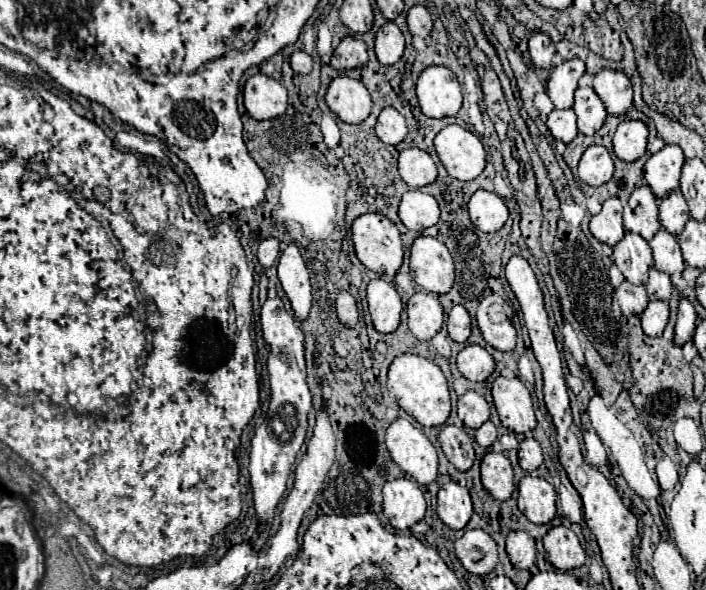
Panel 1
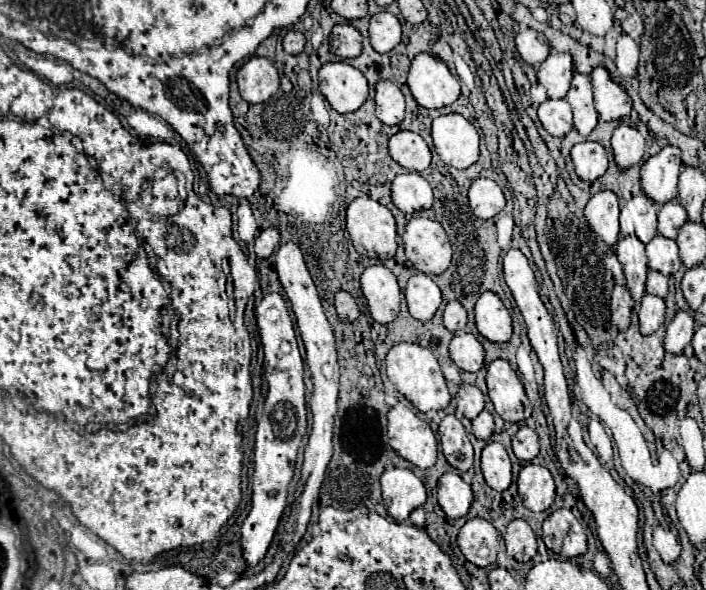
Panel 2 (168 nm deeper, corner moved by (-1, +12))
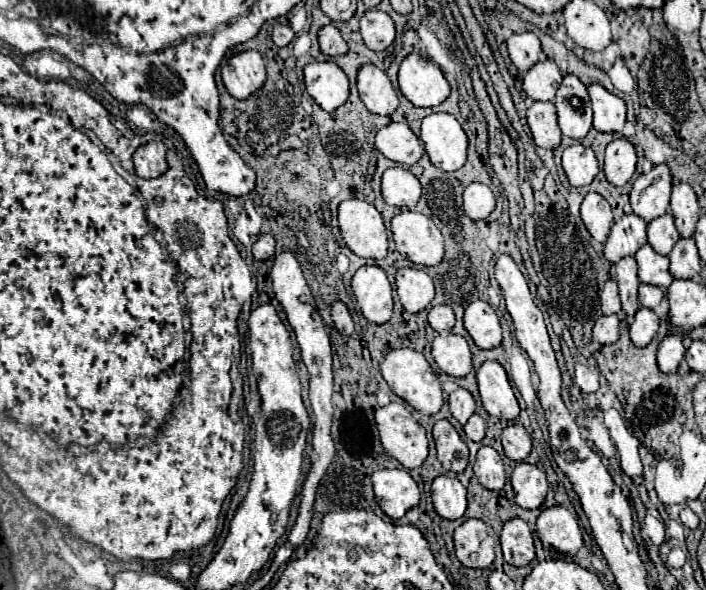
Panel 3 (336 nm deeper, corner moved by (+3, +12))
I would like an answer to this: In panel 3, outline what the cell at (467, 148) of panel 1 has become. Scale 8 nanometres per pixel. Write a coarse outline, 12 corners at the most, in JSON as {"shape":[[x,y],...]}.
{"shape":[[429,114],[421,142],[441,170],[467,160],[467,134],[451,114]]}

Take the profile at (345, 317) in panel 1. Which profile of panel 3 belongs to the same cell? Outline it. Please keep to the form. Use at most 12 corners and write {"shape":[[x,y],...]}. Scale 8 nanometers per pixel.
{"shape":[[341,300],[333,302],[333,324],[343,336],[353,334],[353,318]]}

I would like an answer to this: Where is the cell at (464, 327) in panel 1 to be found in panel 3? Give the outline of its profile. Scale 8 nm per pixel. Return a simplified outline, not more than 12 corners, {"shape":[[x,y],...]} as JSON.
{"shape":[[449,306],[431,308],[427,322],[437,332],[455,326]]}

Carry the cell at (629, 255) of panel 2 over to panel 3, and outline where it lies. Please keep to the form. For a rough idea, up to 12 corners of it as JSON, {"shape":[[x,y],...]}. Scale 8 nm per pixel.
{"shape":[[625,256],[615,264],[623,310],[639,310],[637,262]]}

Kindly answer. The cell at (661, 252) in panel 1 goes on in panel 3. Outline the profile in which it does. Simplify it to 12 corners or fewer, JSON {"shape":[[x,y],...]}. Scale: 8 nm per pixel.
{"shape":[[649,244],[639,248],[641,282],[669,286],[669,258]]}

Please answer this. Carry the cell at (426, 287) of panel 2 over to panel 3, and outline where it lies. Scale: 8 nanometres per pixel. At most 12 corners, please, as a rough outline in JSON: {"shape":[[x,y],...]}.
{"shape":[[401,268],[397,294],[411,314],[425,310],[433,280],[417,268]]}

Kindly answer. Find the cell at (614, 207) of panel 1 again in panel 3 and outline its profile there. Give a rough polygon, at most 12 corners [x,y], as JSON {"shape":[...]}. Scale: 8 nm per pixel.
{"shape":[[589,192],[581,218],[597,242],[607,242],[613,210],[601,194]]}

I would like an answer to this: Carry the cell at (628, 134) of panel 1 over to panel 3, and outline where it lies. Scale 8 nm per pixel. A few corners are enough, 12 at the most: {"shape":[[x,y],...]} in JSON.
{"shape":[[627,138],[605,148],[605,176],[623,186],[635,172],[637,154]]}

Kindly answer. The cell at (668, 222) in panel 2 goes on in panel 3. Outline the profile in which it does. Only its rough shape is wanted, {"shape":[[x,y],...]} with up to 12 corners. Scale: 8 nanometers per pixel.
{"shape":[[663,214],[649,222],[647,242],[669,254],[681,238],[675,218]]}

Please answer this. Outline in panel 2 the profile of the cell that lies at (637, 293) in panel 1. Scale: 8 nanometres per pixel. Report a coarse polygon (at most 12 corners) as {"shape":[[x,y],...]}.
{"shape":[[627,286],[611,294],[611,326],[629,328],[631,294]]}

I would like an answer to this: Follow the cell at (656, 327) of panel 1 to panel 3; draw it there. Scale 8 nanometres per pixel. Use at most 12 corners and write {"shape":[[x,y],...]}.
{"shape":[[639,308],[631,326],[631,342],[647,346],[659,328],[651,308]]}

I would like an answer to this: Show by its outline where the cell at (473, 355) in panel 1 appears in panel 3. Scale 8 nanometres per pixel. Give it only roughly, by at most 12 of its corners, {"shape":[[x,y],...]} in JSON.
{"shape":[[441,334],[431,352],[449,376],[473,370],[463,336]]}

